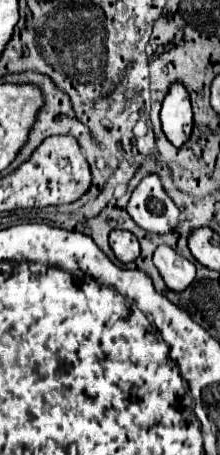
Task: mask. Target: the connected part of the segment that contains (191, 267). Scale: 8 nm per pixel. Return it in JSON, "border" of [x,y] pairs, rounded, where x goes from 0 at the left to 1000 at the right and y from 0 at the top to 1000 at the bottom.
{"border":[[[723,541],[695,558],[695,576],[759,633],[786,642],[832,642],[886,615],[886,580],[786,554],[768,541]]]}

